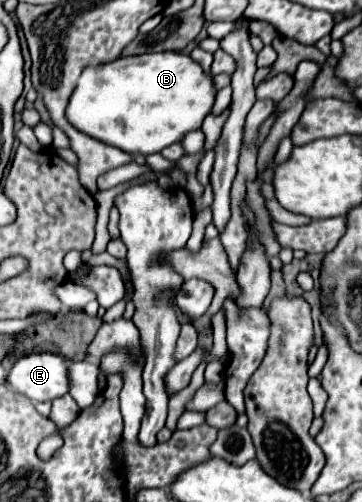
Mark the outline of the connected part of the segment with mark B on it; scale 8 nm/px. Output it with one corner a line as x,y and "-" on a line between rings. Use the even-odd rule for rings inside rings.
166,51
166,53
144,53
134,57
120,57
110,63
96,63
88,65
70,95
68,107
66,107
66,119
84,135
98,139
102,143
108,143
112,147
118,147
130,155
142,153
160,153
164,147
182,141
182,137
198,129
206,117
206,113
214,105
216,89
212,85
210,75
202,71
202,67
192,61
184,53

